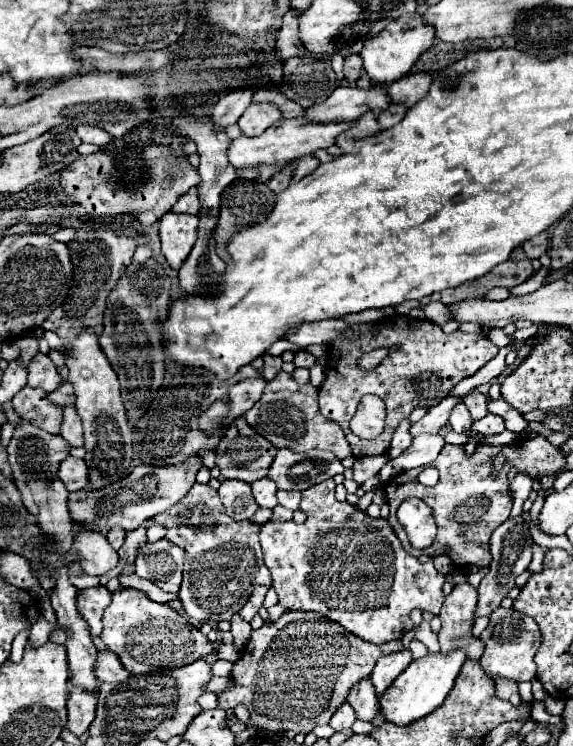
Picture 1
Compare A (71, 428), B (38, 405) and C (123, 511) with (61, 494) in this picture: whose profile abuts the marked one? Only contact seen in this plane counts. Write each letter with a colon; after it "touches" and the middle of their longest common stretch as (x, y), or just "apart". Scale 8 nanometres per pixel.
A: touches (65, 440)
B: touches (39, 426)
C: touches (68, 508)

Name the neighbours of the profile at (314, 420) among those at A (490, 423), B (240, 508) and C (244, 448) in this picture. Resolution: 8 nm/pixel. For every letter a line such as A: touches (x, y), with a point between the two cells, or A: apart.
A: apart
B: apart
C: touches (260, 434)

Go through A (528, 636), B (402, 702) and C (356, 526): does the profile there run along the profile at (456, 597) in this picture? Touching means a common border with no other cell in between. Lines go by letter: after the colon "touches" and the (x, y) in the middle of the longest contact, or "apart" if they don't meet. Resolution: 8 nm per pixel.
A: touches (483, 647)
B: touches (455, 650)
C: touches (441, 606)

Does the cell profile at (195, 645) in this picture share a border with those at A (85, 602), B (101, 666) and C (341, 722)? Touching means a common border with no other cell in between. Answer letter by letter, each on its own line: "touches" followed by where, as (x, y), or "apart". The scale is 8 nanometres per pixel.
A: touches (102, 615)
B: touches (120, 661)
C: apart

